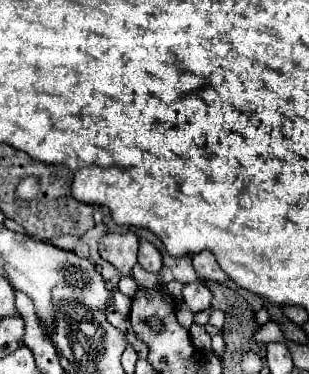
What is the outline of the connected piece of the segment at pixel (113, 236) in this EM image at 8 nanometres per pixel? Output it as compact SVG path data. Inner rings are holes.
M134 231L128 233L104 233L100 239L100 257L110 261L122 275L130 275L136 265L138 237Z

